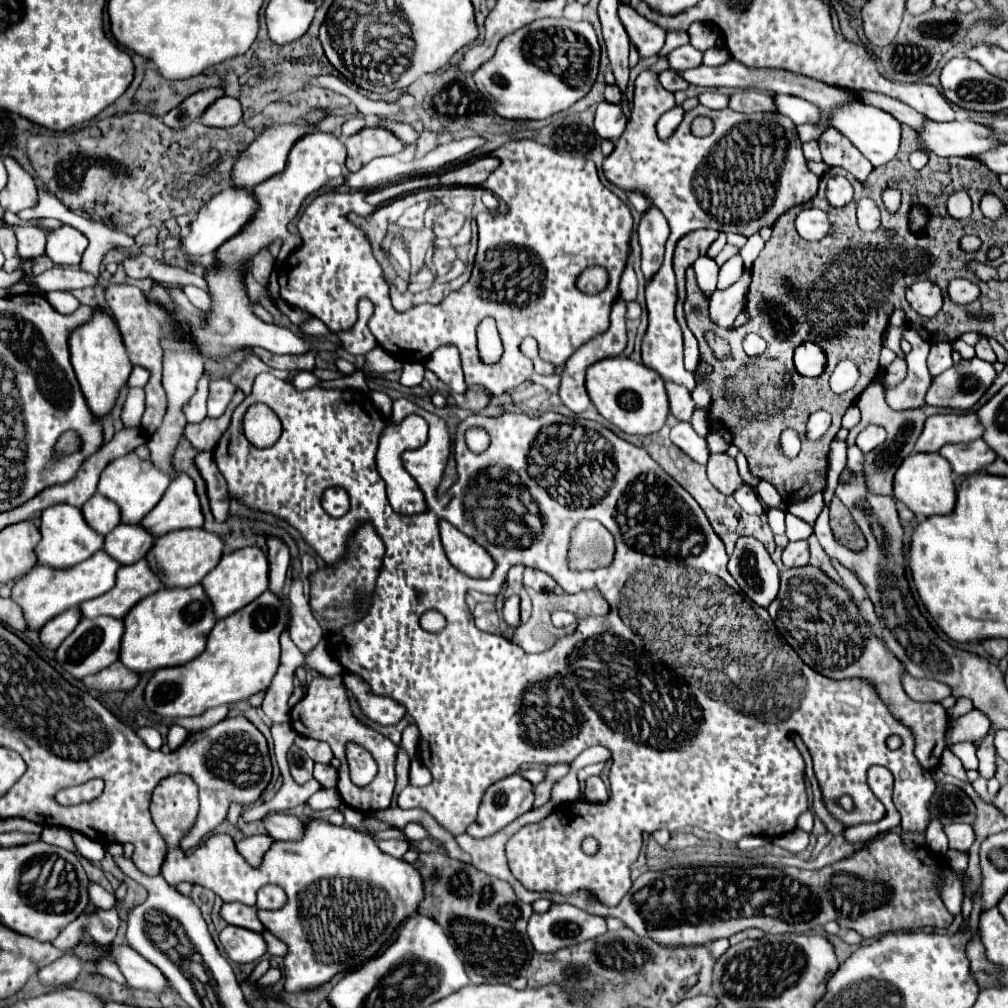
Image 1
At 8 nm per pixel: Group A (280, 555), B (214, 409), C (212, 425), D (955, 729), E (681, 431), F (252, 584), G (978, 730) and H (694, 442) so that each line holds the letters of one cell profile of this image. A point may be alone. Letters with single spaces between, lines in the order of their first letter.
A
B
C
D G
E H
F

